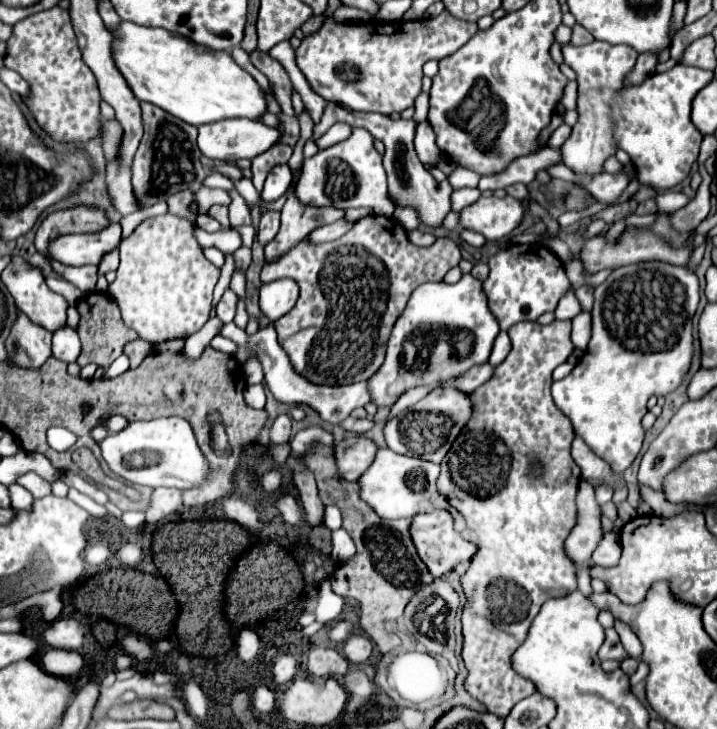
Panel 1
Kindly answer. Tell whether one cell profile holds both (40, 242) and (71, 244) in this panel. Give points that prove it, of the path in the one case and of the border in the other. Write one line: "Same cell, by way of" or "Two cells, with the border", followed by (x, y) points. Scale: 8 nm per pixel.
Two cells, with the border (55, 260), (49, 252), (50, 243), (54, 239), (62, 235), (100, 232), (111, 223)

